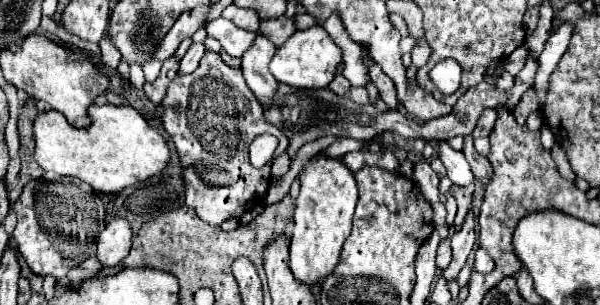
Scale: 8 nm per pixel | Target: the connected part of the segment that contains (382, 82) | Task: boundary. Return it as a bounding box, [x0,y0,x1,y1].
[370,68,396,110]

